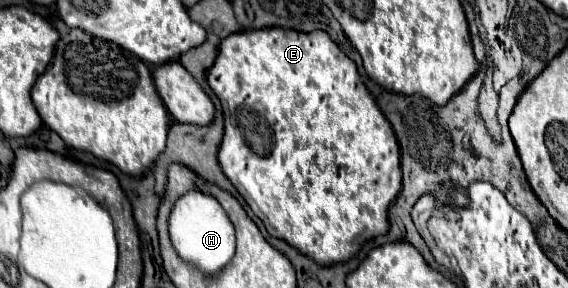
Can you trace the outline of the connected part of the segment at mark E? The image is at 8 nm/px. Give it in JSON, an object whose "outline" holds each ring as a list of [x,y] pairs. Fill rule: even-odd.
{"outline":[[[265,27],[265,29],[239,31],[235,35],[229,35],[219,45],[219,55],[211,71],[207,73],[207,81],[209,81],[209,87],[215,91],[215,95],[221,97],[221,107],[225,117],[225,135],[219,147],[221,169],[227,175],[227,179],[233,183],[233,187],[241,193],[241,197],[247,201],[251,211],[263,221],[271,237],[287,241],[289,245],[299,249],[303,255],[313,259],[317,265],[333,265],[333,263],[349,261],[367,239],[387,233],[389,229],[387,211],[401,191],[401,165],[399,165],[397,137],[393,133],[391,123],[381,113],[375,99],[369,95],[367,87],[363,85],[355,63],[331,41],[331,37],[325,31],[301,33],[293,29]]]}

